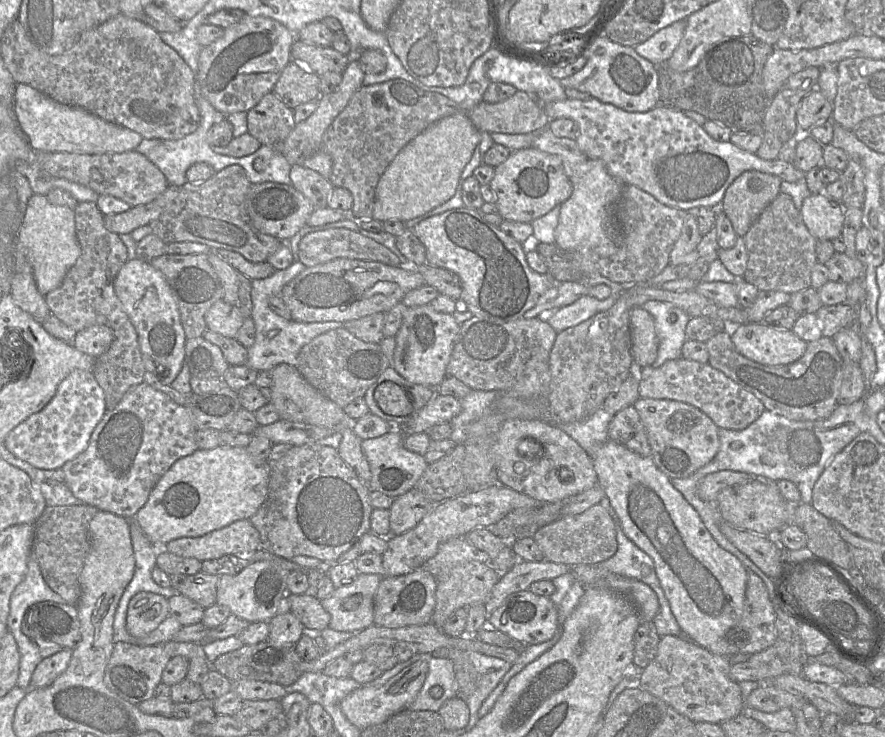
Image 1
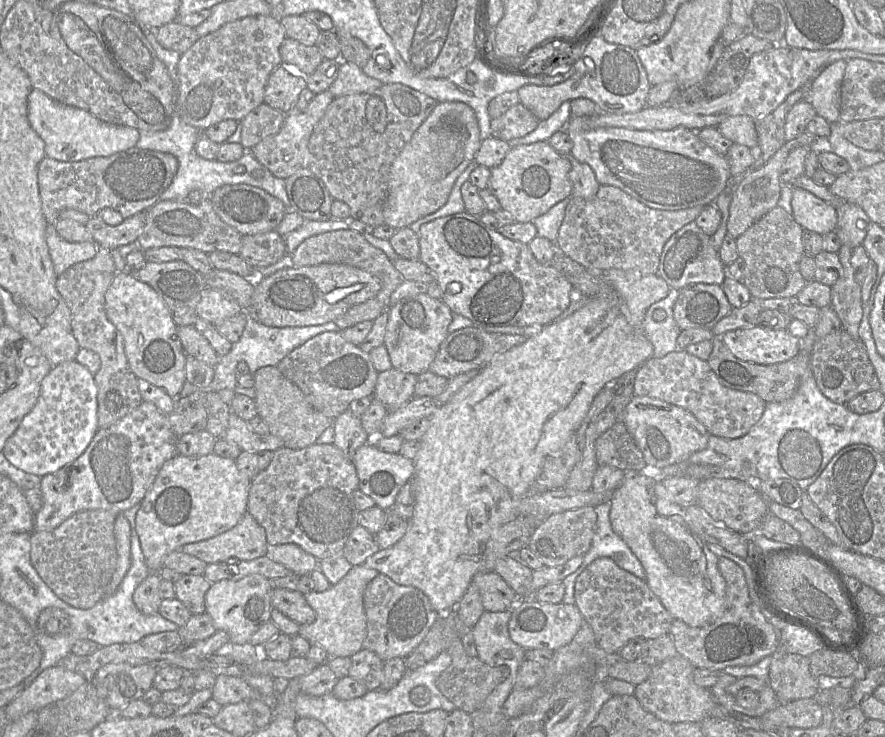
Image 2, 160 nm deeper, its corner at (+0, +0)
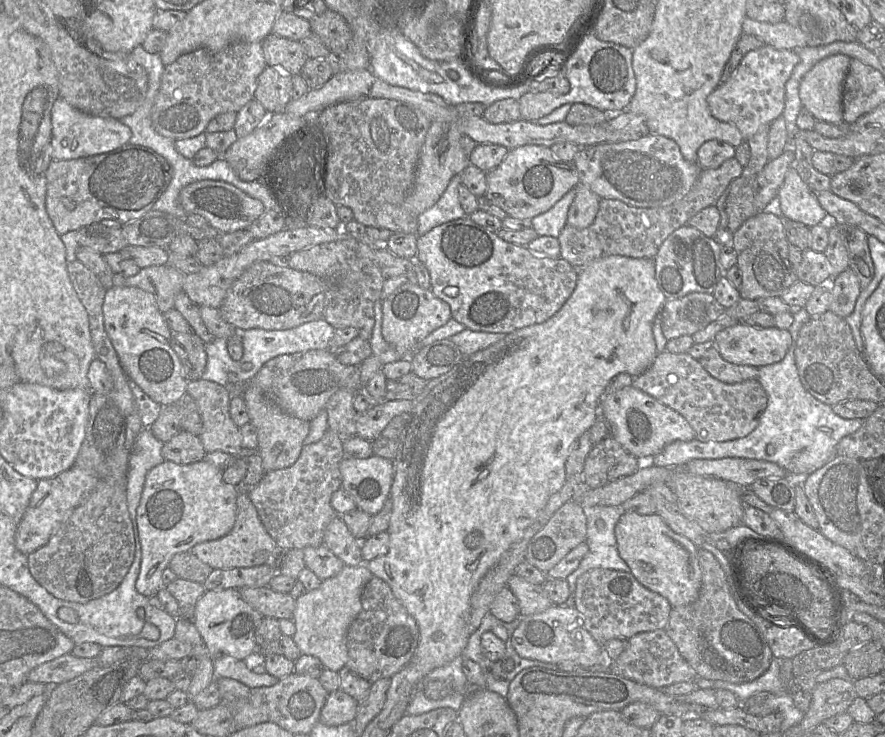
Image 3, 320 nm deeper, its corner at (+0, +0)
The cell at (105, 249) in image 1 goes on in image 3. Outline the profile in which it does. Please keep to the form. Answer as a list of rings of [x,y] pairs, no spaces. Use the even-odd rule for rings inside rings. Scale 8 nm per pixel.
[[[77,259],[67,263],[67,271],[88,315],[96,358],[106,365],[113,380],[113,389],[106,394],[92,394],[85,438],[74,464],[97,476],[95,490],[72,511],[47,544],[27,557],[31,575],[50,594],[61,600],[85,604],[115,590],[133,563],[135,538],[127,507],[127,473],[136,437],[144,428],[131,380],[105,331],[102,307],[107,289]]]

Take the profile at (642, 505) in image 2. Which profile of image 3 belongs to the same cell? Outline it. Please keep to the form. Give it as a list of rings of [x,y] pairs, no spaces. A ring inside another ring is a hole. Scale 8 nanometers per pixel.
[[[624,512],[615,526],[615,535],[620,557],[641,585],[666,598],[672,607],[687,605],[697,599],[702,582],[699,548],[673,531],[660,515]]]

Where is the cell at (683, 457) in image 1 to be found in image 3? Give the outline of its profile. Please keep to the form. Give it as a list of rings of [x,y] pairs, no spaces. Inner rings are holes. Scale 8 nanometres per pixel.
[[[632,386],[608,395],[599,409],[612,427],[612,436],[636,458],[654,457],[674,441],[696,439],[694,429],[681,414]]]

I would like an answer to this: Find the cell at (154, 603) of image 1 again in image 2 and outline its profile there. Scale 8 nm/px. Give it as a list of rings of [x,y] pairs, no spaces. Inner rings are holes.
[[[210,453],[201,457],[176,454],[160,469],[136,515],[136,530],[150,574],[133,593],[133,602],[145,615],[159,613],[160,570],[164,558],[189,543],[213,538],[236,526],[248,510],[252,480],[242,474],[236,460]]]

